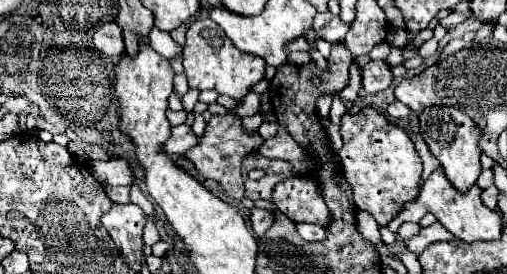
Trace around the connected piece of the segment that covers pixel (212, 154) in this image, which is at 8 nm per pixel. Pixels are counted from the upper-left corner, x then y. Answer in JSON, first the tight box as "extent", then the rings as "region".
{"extent":[185,116,263,200],"region":[[[211,116],[199,144],[195,148],[191,148],[185,156],[193,160],[193,164],[205,178],[217,180],[227,190],[229,196],[243,200],[245,186],[243,186],[243,176],[241,176],[241,160],[247,154],[257,152],[261,144],[263,144],[263,138],[259,136],[259,132],[245,132],[245,128],[237,116],[235,118],[233,116]]]}

